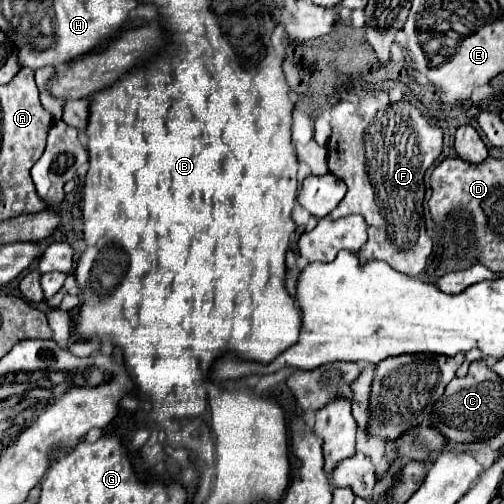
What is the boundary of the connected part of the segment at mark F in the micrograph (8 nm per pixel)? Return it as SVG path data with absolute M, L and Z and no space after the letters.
M352 86L352 94L358 96L358 104L350 100L340 100L330 110L332 136L328 142L328 172L336 178L344 180L348 186L348 194L332 212L332 218L342 218L350 214L362 214L368 222L368 242L360 250L360 262L368 260L384 260L396 272L406 276L422 276L426 268L426 260L432 252L432 240L426 234L424 224L424 174L442 154L444 132L438 124L430 124L428 118L410 102L410 100L394 100L390 92L384 90L364 90L360 86Z

